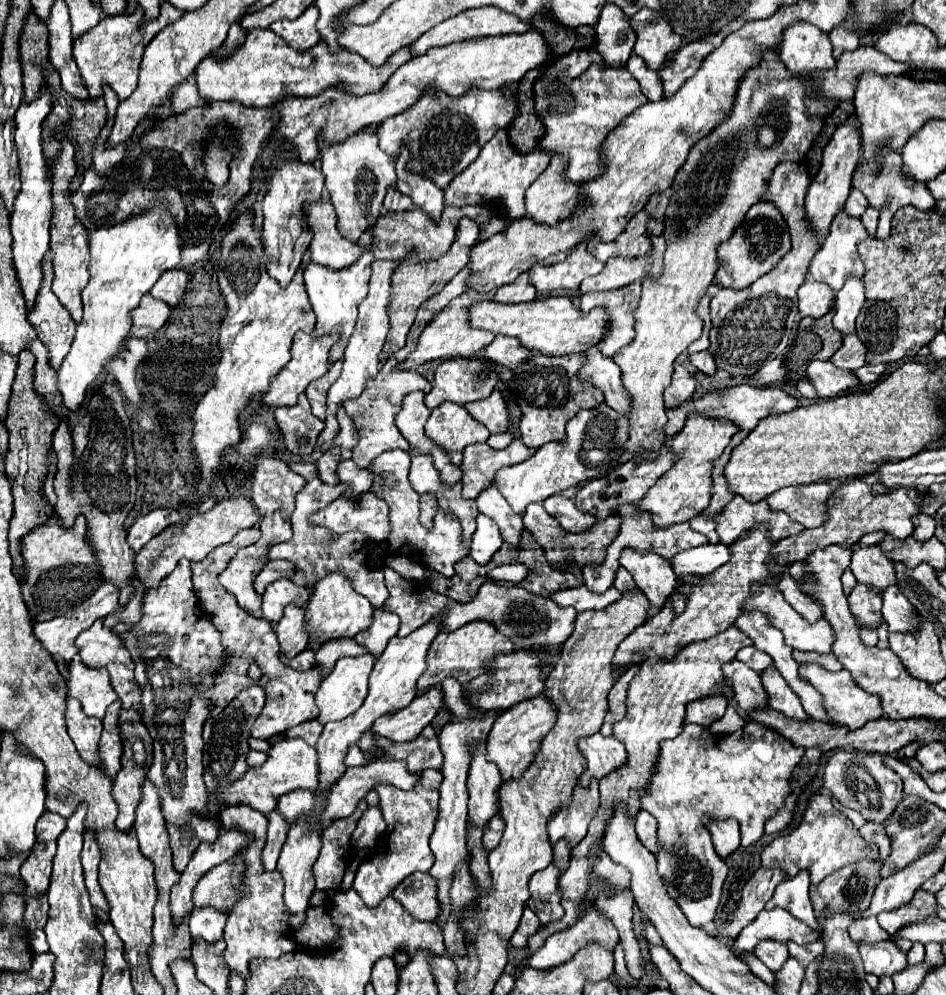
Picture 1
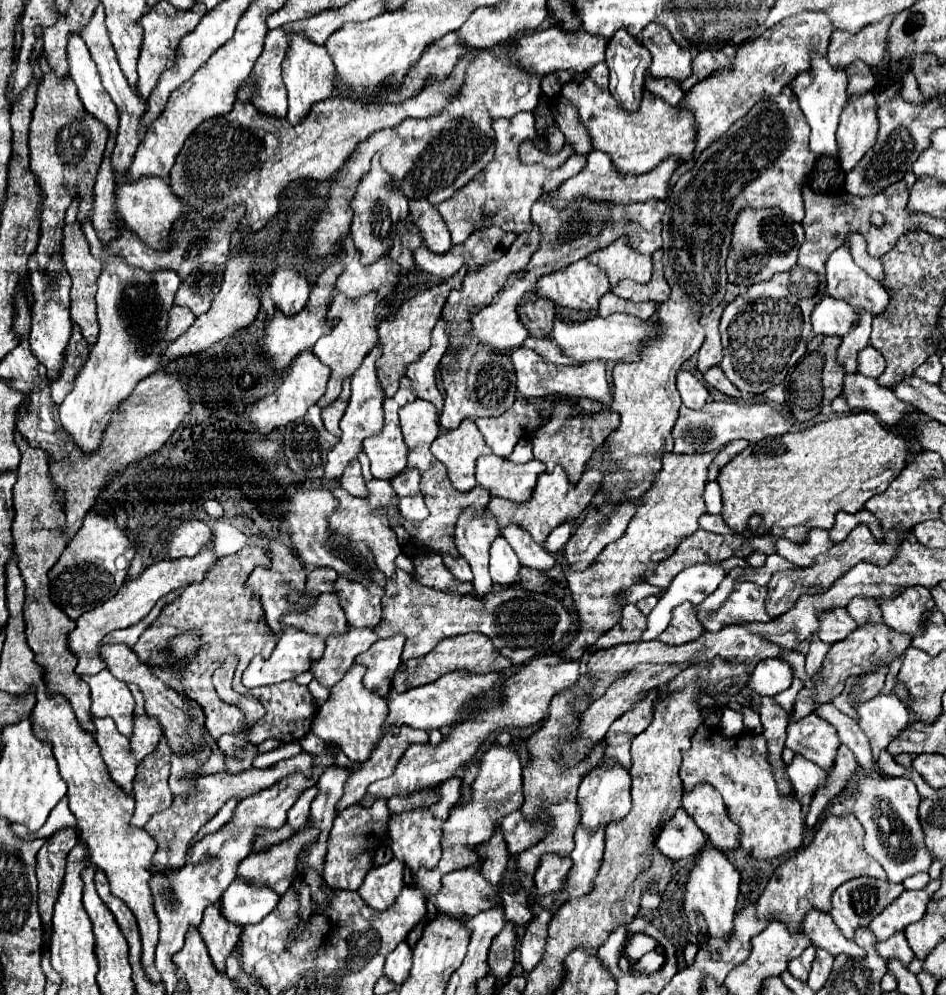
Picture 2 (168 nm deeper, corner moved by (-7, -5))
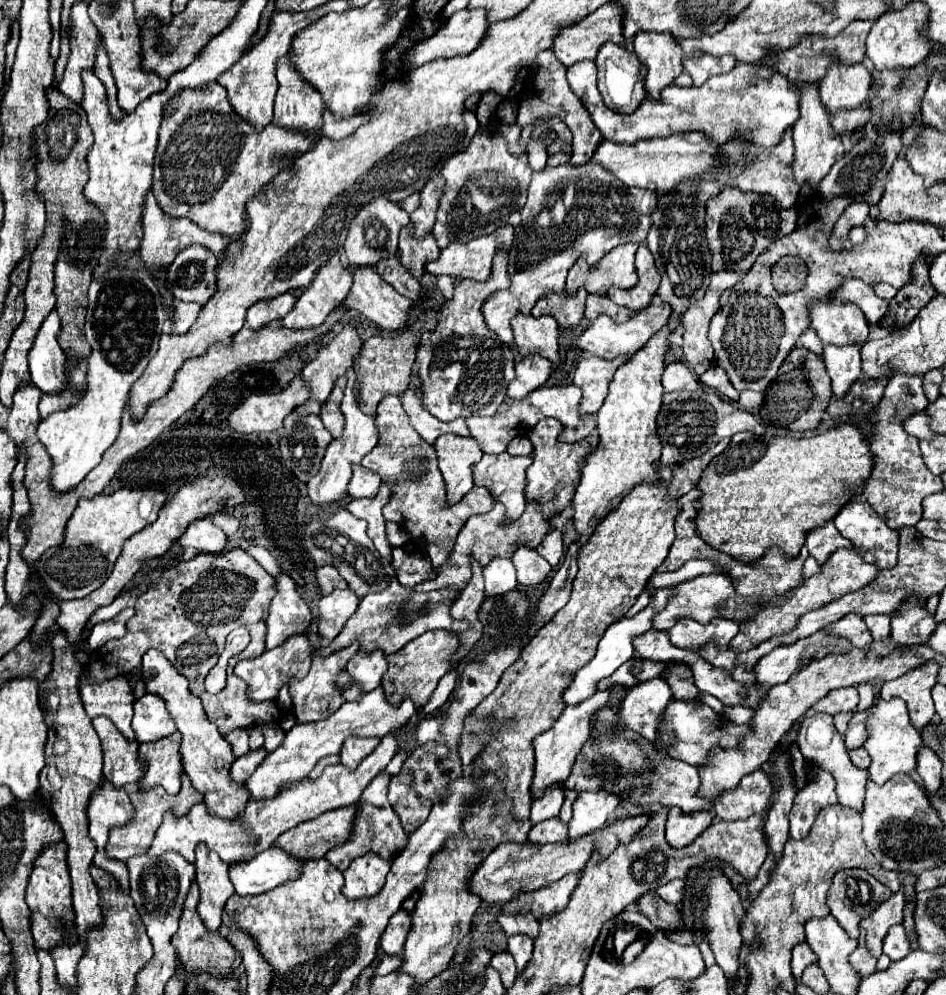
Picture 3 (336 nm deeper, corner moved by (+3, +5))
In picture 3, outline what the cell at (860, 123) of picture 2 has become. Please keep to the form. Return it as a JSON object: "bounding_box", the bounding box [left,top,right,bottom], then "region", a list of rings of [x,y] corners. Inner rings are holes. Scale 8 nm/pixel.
{"bounding_box":[820,61,870,115],"region":[[[834,61],[826,77],[820,79],[822,105],[832,115],[840,111],[858,109],[868,99],[870,81],[870,73],[862,63],[844,65]]]}

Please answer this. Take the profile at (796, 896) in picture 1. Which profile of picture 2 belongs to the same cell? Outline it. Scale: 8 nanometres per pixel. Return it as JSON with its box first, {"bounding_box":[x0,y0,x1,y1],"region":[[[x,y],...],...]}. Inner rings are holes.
{"bounding_box":[804,911,864,957],"region":[[[812,911],[804,919],[804,933],[810,937],[812,945],[828,951],[832,957],[838,955],[848,955],[848,957],[864,957],[864,949],[860,949],[854,941],[846,939],[842,931],[836,927],[832,917],[828,913]]]}

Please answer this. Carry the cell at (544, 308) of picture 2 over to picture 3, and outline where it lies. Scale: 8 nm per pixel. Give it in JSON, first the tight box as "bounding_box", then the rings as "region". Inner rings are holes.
{"bounding_box":[512,315,558,365],"region":[[[516,315],[512,319],[514,341],[522,355],[538,353],[558,365],[558,323],[552,315]]]}

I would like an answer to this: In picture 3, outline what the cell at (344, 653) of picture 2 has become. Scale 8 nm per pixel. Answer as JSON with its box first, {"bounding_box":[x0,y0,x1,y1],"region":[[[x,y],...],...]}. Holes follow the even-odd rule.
{"bounding_box":[290,643,360,723],"region":[[[350,643],[350,647],[344,647],[342,651],[334,651],[330,655],[314,655],[312,657],[312,667],[304,679],[294,679],[290,681],[290,695],[292,695],[292,705],[294,705],[294,715],[298,723],[308,723],[308,721],[318,721],[330,717],[330,713],[338,711],[340,705],[344,703],[342,695],[334,689],[334,677],[338,671],[342,671],[348,663],[348,659],[360,649],[360,643]]]}

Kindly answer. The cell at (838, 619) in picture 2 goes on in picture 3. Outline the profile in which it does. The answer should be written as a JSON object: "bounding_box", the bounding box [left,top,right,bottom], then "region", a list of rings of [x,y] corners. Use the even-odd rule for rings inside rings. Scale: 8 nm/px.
{"bounding_box":[824,613,872,647],"region":[[[850,613],[850,615],[844,615],[842,619],[838,619],[838,621],[834,621],[834,623],[828,623],[826,627],[824,627],[824,631],[826,633],[832,633],[832,635],[836,635],[836,637],[844,637],[844,639],[848,639],[854,647],[868,647],[868,643],[872,641],[872,635],[870,635],[870,631],[866,629],[866,625],[862,623],[862,617],[860,615],[854,615],[854,613]]]}

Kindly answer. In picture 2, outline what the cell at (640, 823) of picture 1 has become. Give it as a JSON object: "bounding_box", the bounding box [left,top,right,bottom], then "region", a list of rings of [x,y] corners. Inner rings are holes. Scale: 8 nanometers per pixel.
{"bounding_box":[656,809,708,861],"region":[[[678,809],[678,813],[668,821],[668,825],[664,825],[664,829],[660,829],[660,835],[656,837],[658,851],[674,861],[696,855],[706,843],[708,837],[704,837],[684,809]]]}

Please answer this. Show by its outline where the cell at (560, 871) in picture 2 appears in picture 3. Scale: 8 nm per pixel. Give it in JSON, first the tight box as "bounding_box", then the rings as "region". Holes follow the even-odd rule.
{"bounding_box":[528,819,568,845],"region":[[[548,819],[542,821],[538,825],[534,825],[528,833],[528,843],[540,845],[540,843],[566,843],[568,835],[566,835],[566,825],[560,823],[560,819]]]}

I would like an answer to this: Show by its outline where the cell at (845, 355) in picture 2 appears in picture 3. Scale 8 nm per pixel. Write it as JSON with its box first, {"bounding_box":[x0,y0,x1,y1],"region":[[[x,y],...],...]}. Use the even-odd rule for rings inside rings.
{"bounding_box":[824,345,862,397],"region":[[[824,345],[824,363],[832,379],[834,397],[844,397],[848,387],[862,377],[860,345]]]}

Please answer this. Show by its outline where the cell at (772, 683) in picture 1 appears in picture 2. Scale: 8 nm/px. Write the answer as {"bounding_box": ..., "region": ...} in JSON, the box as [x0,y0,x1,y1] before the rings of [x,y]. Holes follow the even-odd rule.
{"bounding_box":[786,715,840,773],"region":[[[808,715],[800,721],[790,721],[786,747],[810,761],[816,761],[830,773],[836,763],[840,739],[828,721],[818,715]]]}

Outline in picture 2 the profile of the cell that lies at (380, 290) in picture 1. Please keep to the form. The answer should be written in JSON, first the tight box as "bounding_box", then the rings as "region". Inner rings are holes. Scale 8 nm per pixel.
{"bounding_box":[324,347,384,481],"region":[[[374,347],[372,353],[368,355],[368,359],[362,361],[360,369],[352,375],[352,397],[350,403],[346,407],[346,413],[340,421],[340,429],[342,429],[342,437],[340,443],[332,449],[332,453],[328,453],[328,463],[326,463],[326,473],[324,477],[330,481],[338,481],[346,469],[346,465],[354,459],[358,459],[358,453],[362,453],[362,441],[378,435],[384,427],[384,411],[382,411],[382,403],[384,403],[384,393],[378,385],[378,377],[376,377],[376,359],[380,355],[380,349]]]}

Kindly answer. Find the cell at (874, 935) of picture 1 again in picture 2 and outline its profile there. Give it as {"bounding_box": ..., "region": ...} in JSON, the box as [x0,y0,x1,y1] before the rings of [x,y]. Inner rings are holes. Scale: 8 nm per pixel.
{"bounding_box":[876,933,914,965],"region":[[[896,933],[896,937],[890,937],[888,941],[878,943],[876,947],[878,947],[878,953],[884,959],[898,959],[904,965],[908,965],[914,959],[914,953],[912,953],[912,949],[910,949],[904,933]]]}

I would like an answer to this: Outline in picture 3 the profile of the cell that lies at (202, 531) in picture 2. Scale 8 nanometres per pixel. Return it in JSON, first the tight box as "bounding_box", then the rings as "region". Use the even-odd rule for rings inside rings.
{"bounding_box":[178,519,226,553],"region":[[[196,519],[194,523],[190,523],[190,529],[184,531],[178,543],[184,549],[194,547],[200,553],[220,553],[226,545],[226,535],[210,519]]]}

